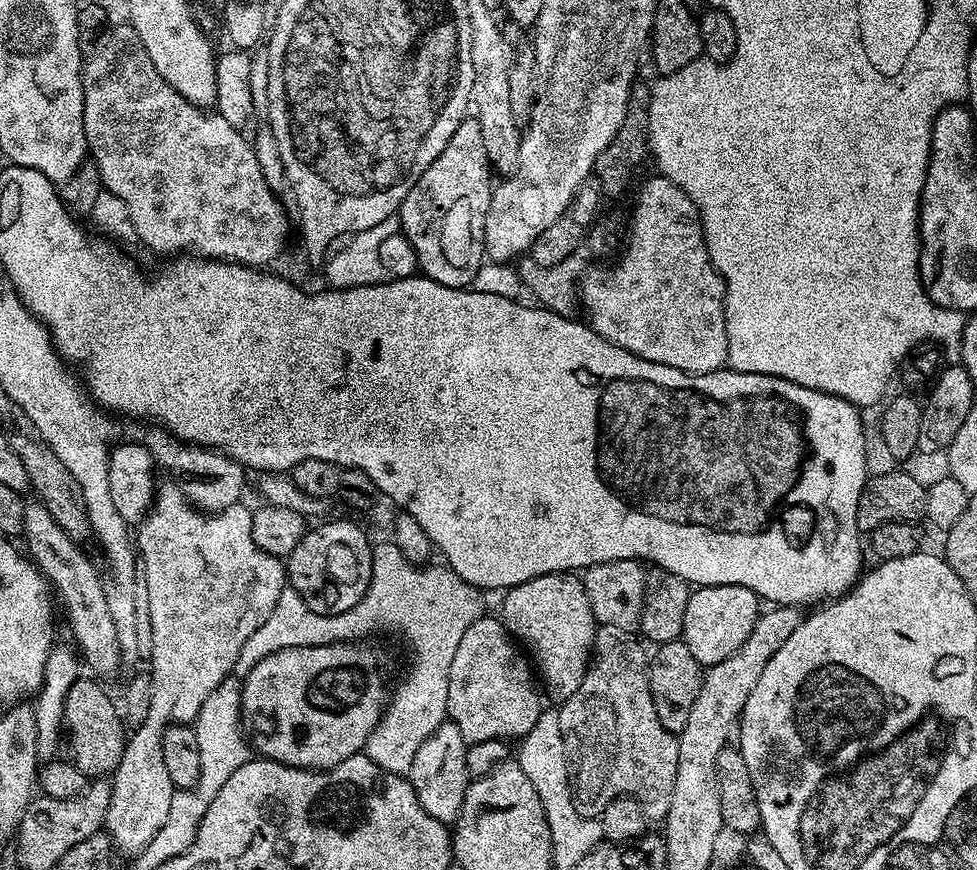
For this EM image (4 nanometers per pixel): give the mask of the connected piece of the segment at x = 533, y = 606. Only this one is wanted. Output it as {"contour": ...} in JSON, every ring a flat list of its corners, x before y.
{"contour":[[555,572,539,576,530,582,522,582,518,586,507,589,503,596,504,605,498,611,499,615,511,635,526,649,527,655,542,681,543,691,545,693,548,691,556,702,568,700,570,694,574,694,574,690,578,690,578,686,582,686,582,678,588,673,592,658,592,643,598,627,595,614,591,610,591,600,584,589,583,579,576,574]]}

